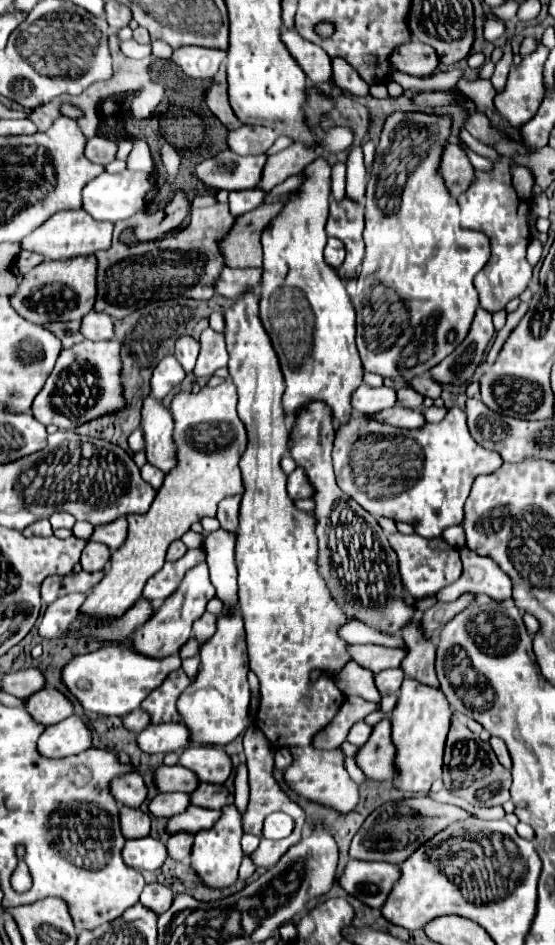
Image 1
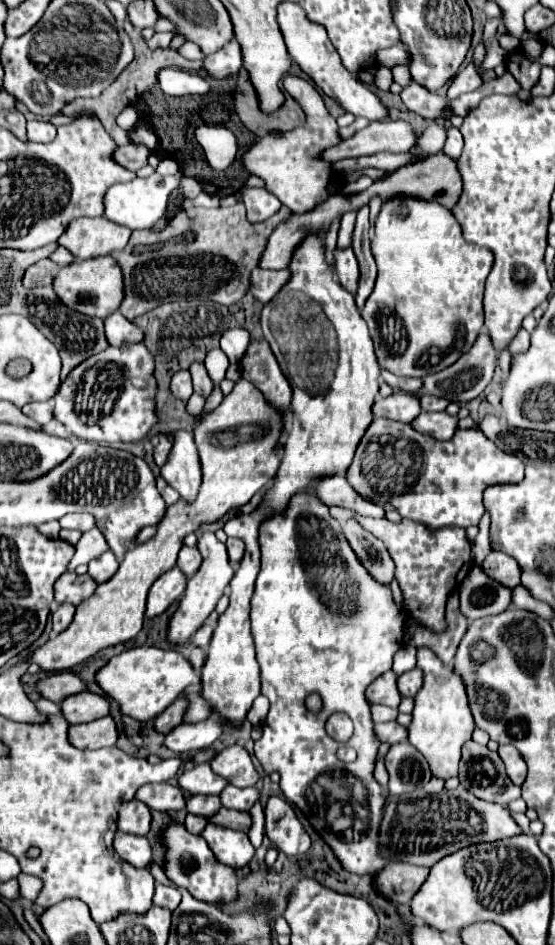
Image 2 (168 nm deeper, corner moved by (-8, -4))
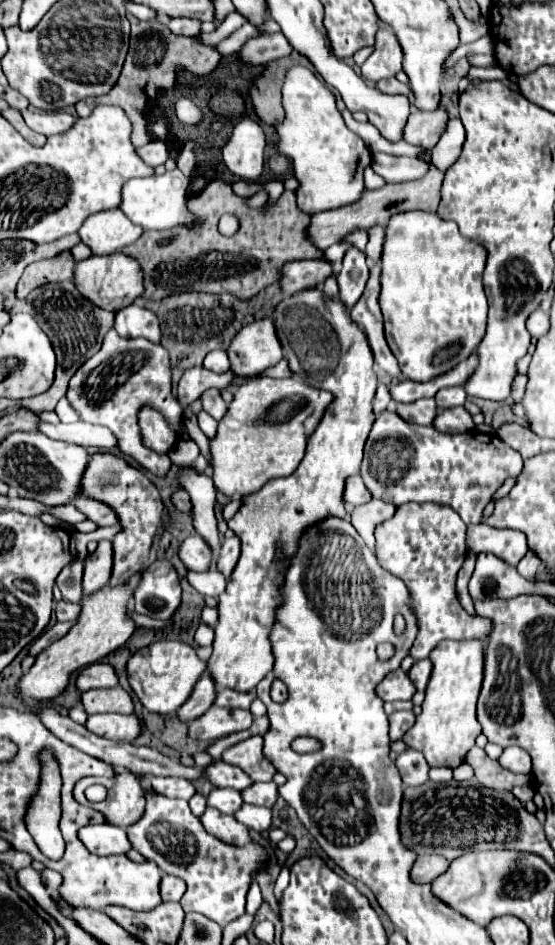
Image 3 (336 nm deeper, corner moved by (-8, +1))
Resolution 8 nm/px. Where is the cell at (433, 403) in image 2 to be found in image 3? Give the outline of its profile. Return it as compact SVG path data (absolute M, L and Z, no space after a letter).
M461 385L457 387L447 387L447 389L441 389L437 395L435 395L435 401L437 401L437 407L439 409L449 409L449 407L457 407L457 405L463 405L465 403L465 389Z

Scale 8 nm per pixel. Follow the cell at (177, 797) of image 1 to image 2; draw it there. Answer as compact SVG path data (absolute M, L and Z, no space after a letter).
M195 794L191 798L187 798L187 804L185 804L185 810L189 814L195 814L195 816L213 816L217 810L221 808L221 802L217 796L205 796L205 794Z

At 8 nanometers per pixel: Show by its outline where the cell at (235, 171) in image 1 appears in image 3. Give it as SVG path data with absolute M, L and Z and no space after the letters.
M291 67L283 83L283 109L287 117L277 127L277 149L291 159L295 179L301 183L297 189L301 209L319 213L359 201L365 189L361 157L367 153L367 145L347 129L327 83L307 67Z

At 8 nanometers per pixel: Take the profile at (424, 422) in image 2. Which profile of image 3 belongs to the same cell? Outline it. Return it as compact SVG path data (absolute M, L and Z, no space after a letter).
M465 407L445 409L437 415L435 429L439 429L441 433L467 433L475 429L475 423L473 423L471 413L465 411Z

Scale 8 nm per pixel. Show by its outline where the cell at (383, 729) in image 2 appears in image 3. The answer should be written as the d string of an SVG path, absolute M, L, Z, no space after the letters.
M397 711L389 715L389 737L391 741L401 739L413 725L415 725L415 713L413 711Z

